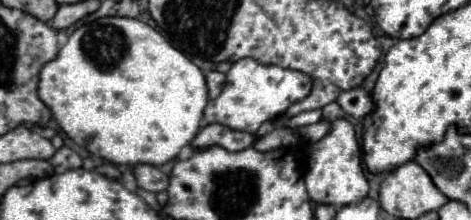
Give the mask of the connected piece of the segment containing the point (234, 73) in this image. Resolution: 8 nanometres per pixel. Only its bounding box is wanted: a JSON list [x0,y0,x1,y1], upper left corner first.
[204,59,312,133]

